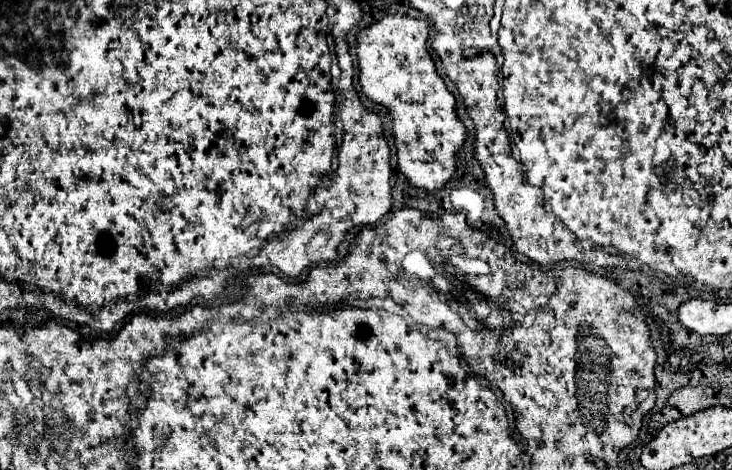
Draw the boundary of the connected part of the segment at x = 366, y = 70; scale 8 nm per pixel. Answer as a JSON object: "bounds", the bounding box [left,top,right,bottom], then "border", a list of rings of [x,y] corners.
{"bounds":[356,14,466,190],"border":[[[386,14],[356,36],[360,86],[366,98],[388,108],[398,156],[398,170],[414,188],[440,190],[456,172],[456,156],[466,140],[466,126],[456,116],[456,98],[438,76],[426,50],[428,22]]]}

